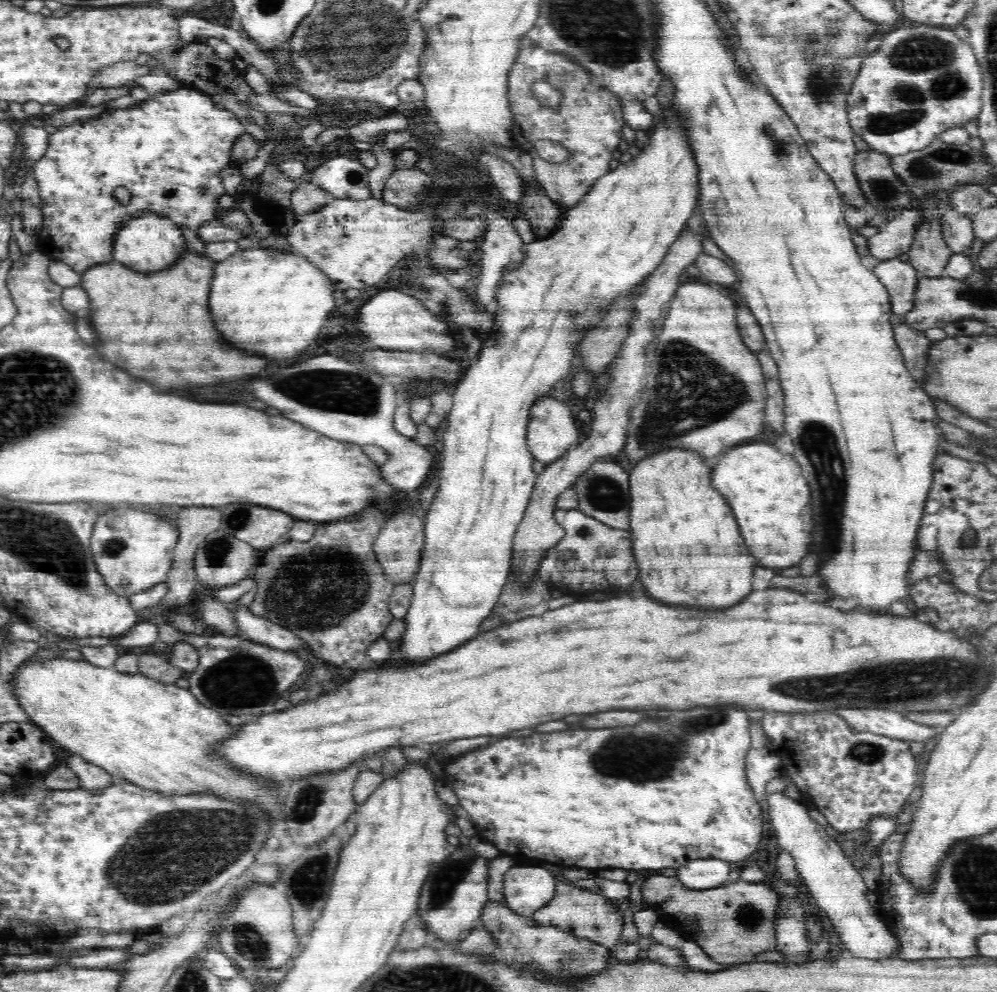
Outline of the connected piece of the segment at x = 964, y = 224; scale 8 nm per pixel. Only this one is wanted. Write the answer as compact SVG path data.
M942 210L941 213L942 237L950 250L953 253L969 253L975 239L971 216L956 210Z

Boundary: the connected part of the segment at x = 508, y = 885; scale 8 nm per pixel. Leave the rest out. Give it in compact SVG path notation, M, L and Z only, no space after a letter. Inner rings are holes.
M516 863L503 880L504 904L516 914L532 917L555 896L556 878L540 863Z

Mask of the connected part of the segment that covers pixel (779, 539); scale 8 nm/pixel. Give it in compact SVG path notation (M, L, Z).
M754 442L728 452L713 466L713 487L730 500L730 508L742 530L742 538L756 558L756 564L776 568L776 572L798 562L812 544L810 488L798 462L776 450L772 444Z

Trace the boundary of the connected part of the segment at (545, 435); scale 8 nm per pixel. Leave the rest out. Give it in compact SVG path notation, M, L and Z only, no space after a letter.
M542 393L531 405L530 420L527 421L526 440L531 455L545 465L558 460L572 445L578 444L578 428L571 410L565 403L557 400L552 393Z

